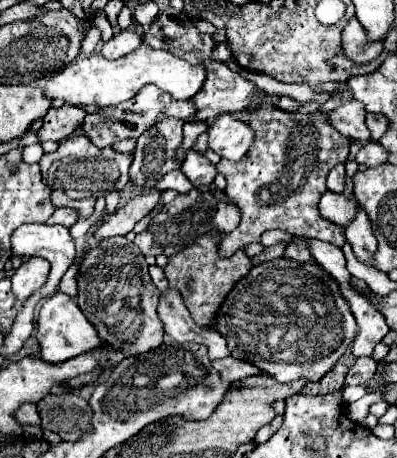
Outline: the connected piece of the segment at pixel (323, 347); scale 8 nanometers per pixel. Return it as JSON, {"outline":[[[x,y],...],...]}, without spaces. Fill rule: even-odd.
{"outline":[[[283,256],[255,264],[225,296],[211,328],[227,340],[231,356],[255,364],[275,380],[291,382],[307,378],[315,382],[349,350],[355,340],[357,322],[347,300],[341,296],[339,282],[329,272],[315,262],[299,264]],[[273,326],[281,334],[275,354],[267,346],[269,328]]]}

